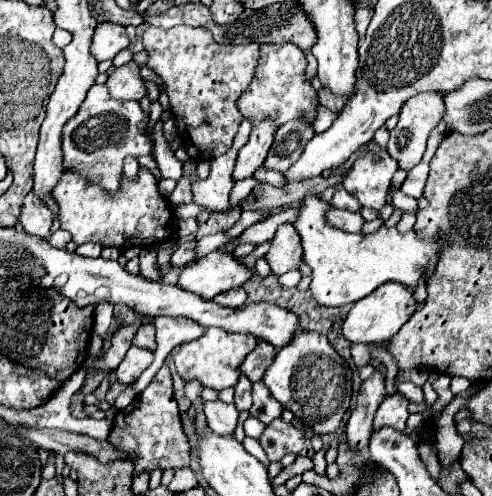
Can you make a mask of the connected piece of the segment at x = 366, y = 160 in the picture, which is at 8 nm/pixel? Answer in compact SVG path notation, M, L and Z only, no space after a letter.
M371 142L357 154L353 168L343 178L343 188L357 196L365 208L381 210L397 168L397 162L387 154L387 150L379 148L377 142Z

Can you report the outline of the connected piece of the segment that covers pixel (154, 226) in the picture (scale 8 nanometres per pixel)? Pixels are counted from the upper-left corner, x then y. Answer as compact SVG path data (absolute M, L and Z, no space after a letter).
M139 168L135 178L123 176L115 194L109 194L101 184L91 182L87 176L75 170L65 170L53 188L53 196L61 208L61 228L71 232L75 244L99 242L103 246L117 248L153 248L171 236L173 212L169 210L167 200L157 192L157 180L147 168Z

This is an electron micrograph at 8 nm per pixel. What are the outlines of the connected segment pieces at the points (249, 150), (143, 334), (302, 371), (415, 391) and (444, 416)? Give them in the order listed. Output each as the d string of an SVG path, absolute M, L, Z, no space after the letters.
M263 120L263 124L255 124L249 136L249 142L237 154L237 162L231 174L233 182L251 178L255 174L255 170L265 162L271 142L273 142L271 120Z
M143 324L135 338L133 338L133 344L139 346L139 348L155 348L155 326L153 324Z
M297 330L291 338L291 344L277 350L273 362L263 374L263 382L269 392L301 420L305 428L315 430L317 434L329 434L339 428L343 414L349 408L351 400L351 368L341 358L335 348L329 344L327 336L319 332Z
M401 382L397 388L399 388L399 392L403 392L403 394L405 394L407 398L411 398L413 402L427 407L425 398L423 398L423 390L421 390L419 386L415 386L413 382Z
M460 395L455 396L435 422L433 440L435 440L435 448L441 456L443 466L451 466L451 464L455 464L455 460L461 458L463 438L457 433L454 416L463 408L469 398L463 398Z

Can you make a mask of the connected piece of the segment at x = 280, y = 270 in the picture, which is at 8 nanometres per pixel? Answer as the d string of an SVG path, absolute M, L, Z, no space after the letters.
M281 224L277 228L271 240L271 248L263 258L267 260L271 272L277 276L297 268L297 264L303 258L303 250L299 244L299 234L293 224Z

